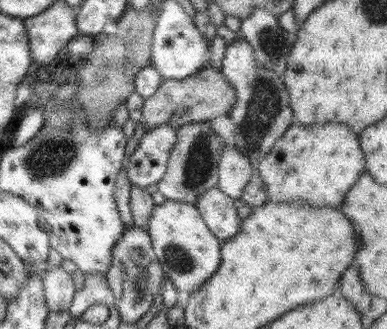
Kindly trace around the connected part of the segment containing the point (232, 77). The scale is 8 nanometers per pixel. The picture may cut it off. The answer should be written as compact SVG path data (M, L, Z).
M236 38L233 42L226 44L220 71L227 82L233 86L237 96L228 114L235 126L235 132L233 132L235 148L247 160L251 160L251 166L255 171L259 160L263 160L271 152L275 142L295 122L295 115L290 106L289 91L280 76L272 70L263 68L255 60L253 48L245 39Z

